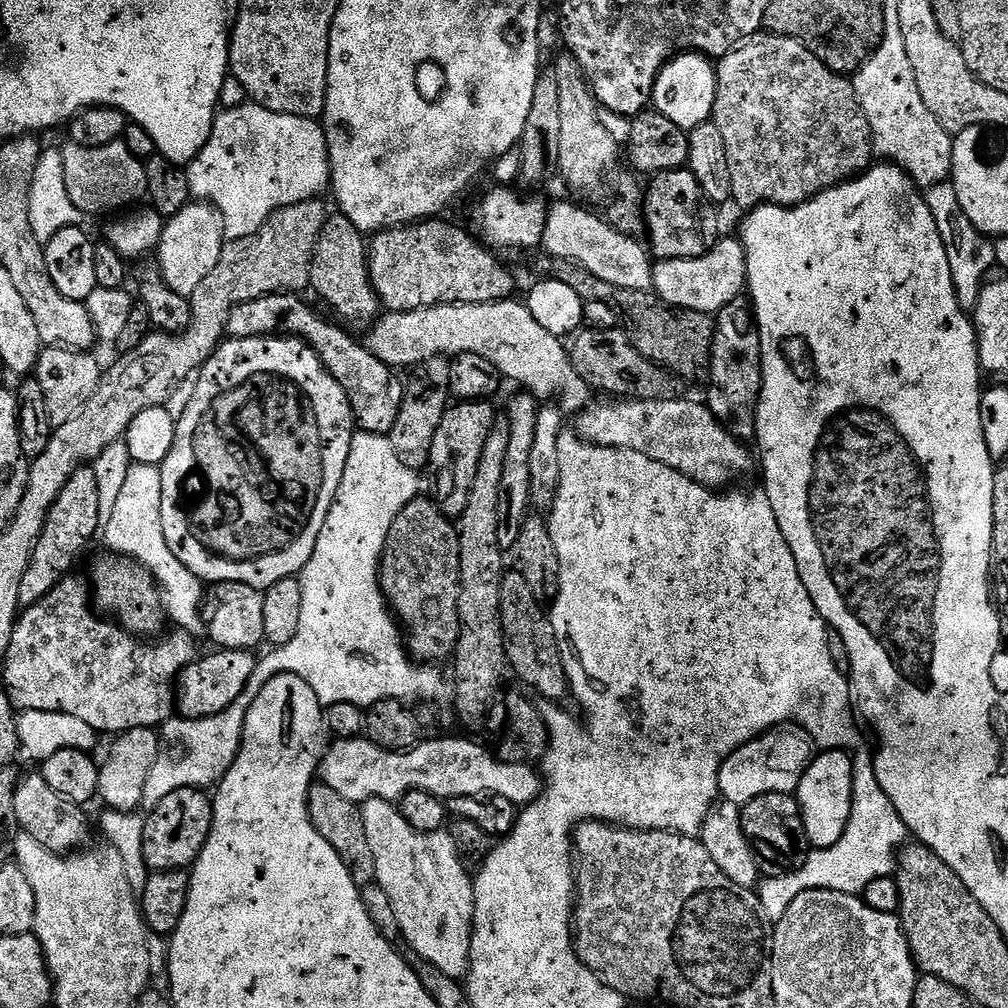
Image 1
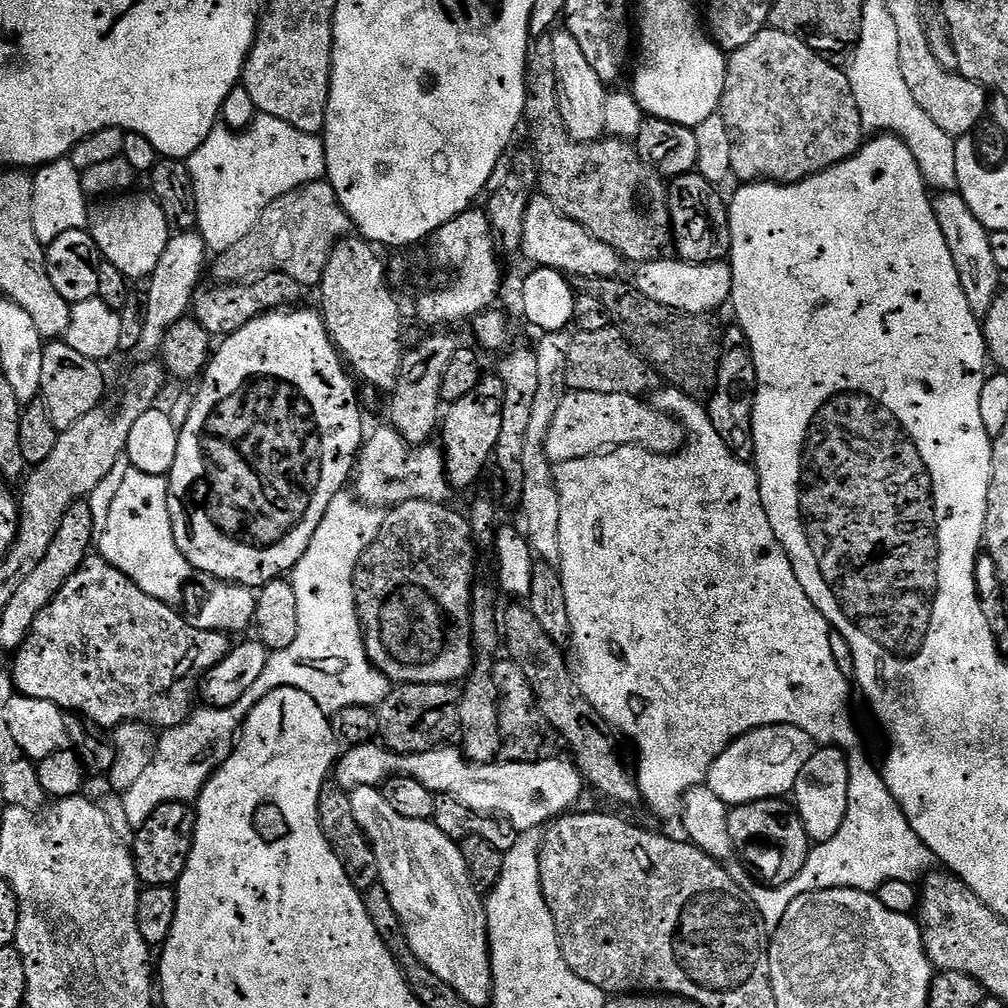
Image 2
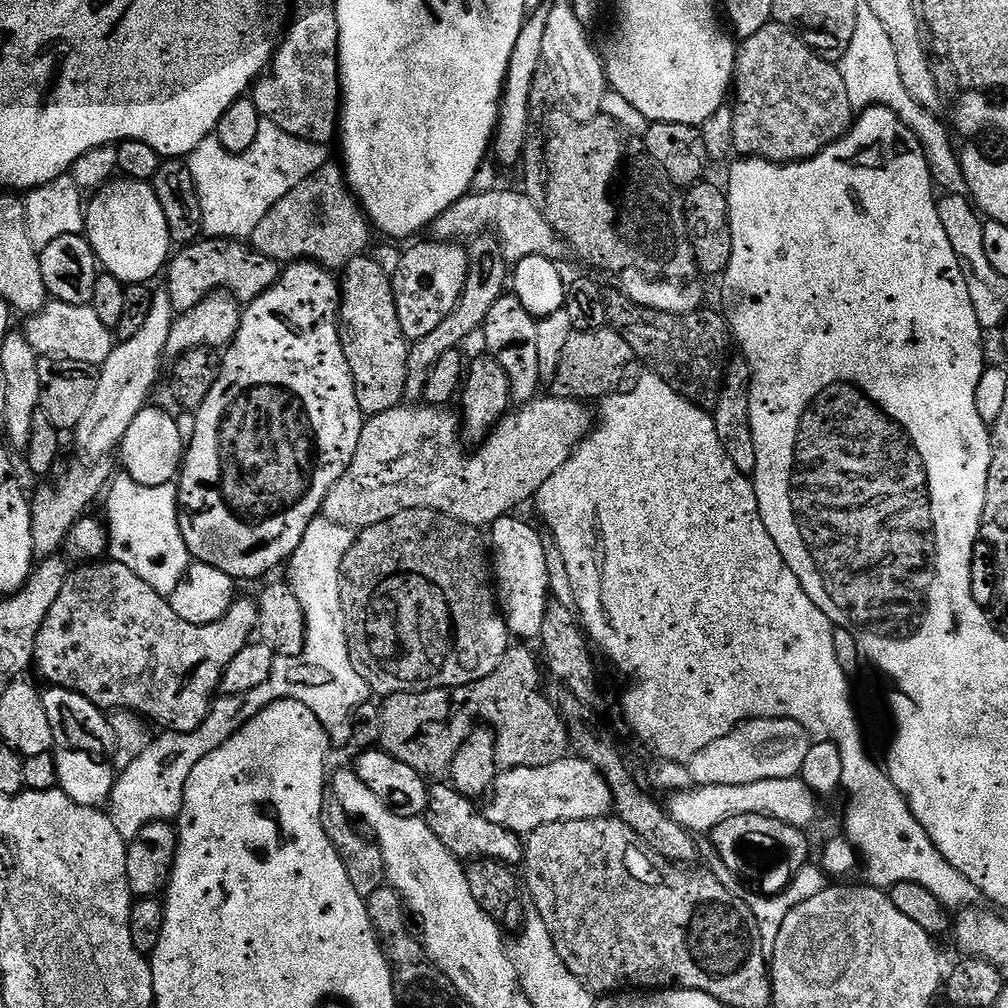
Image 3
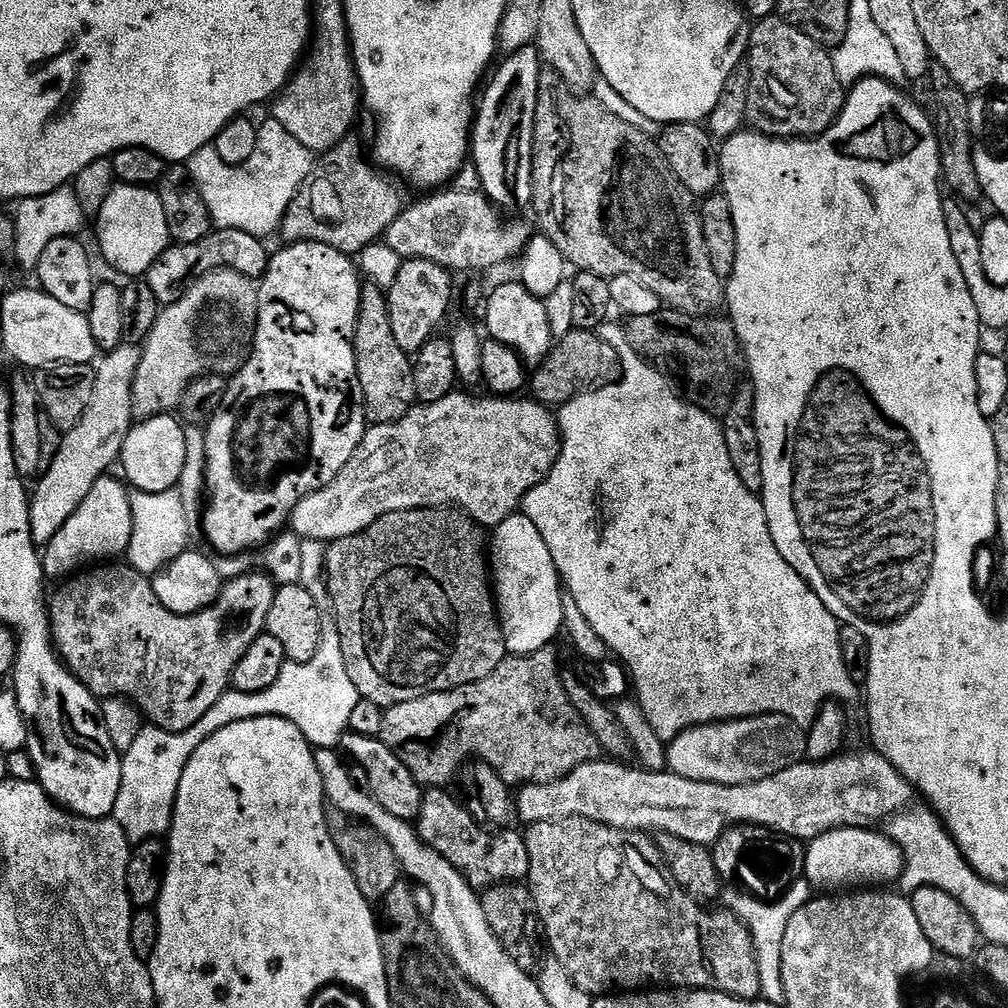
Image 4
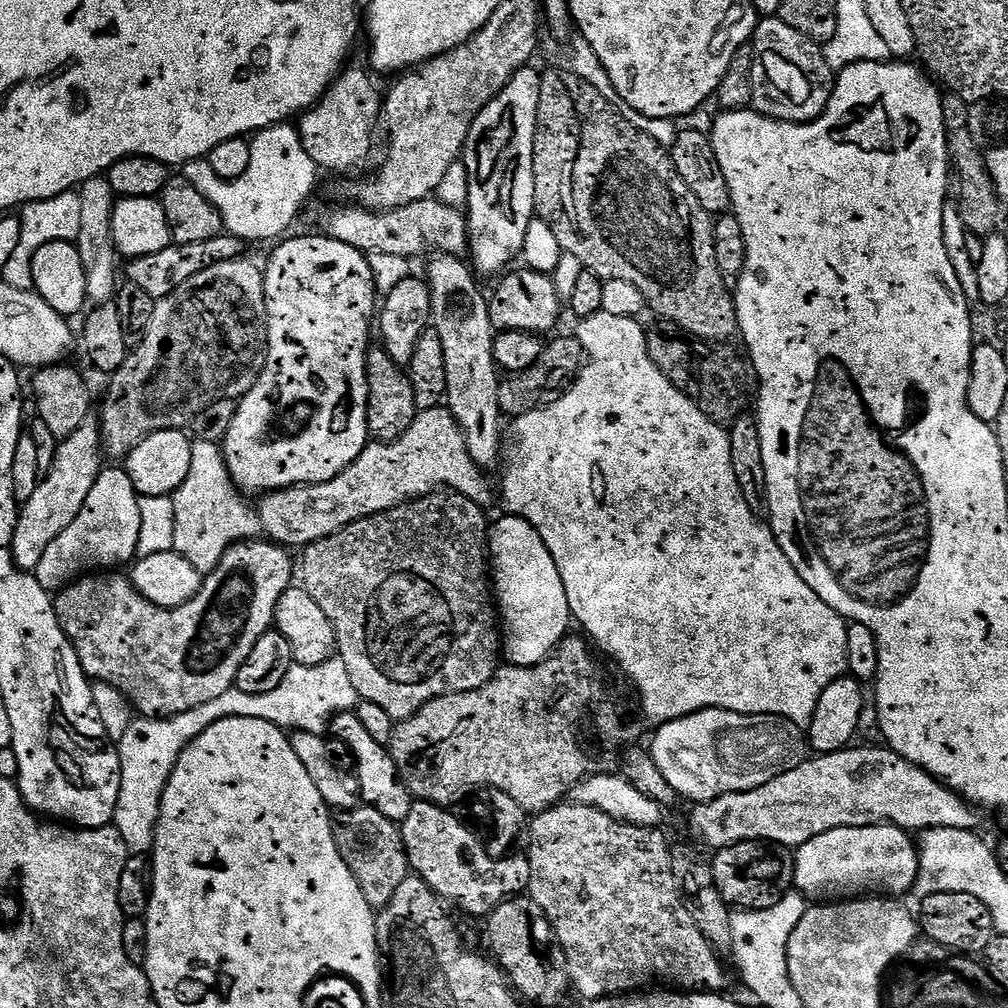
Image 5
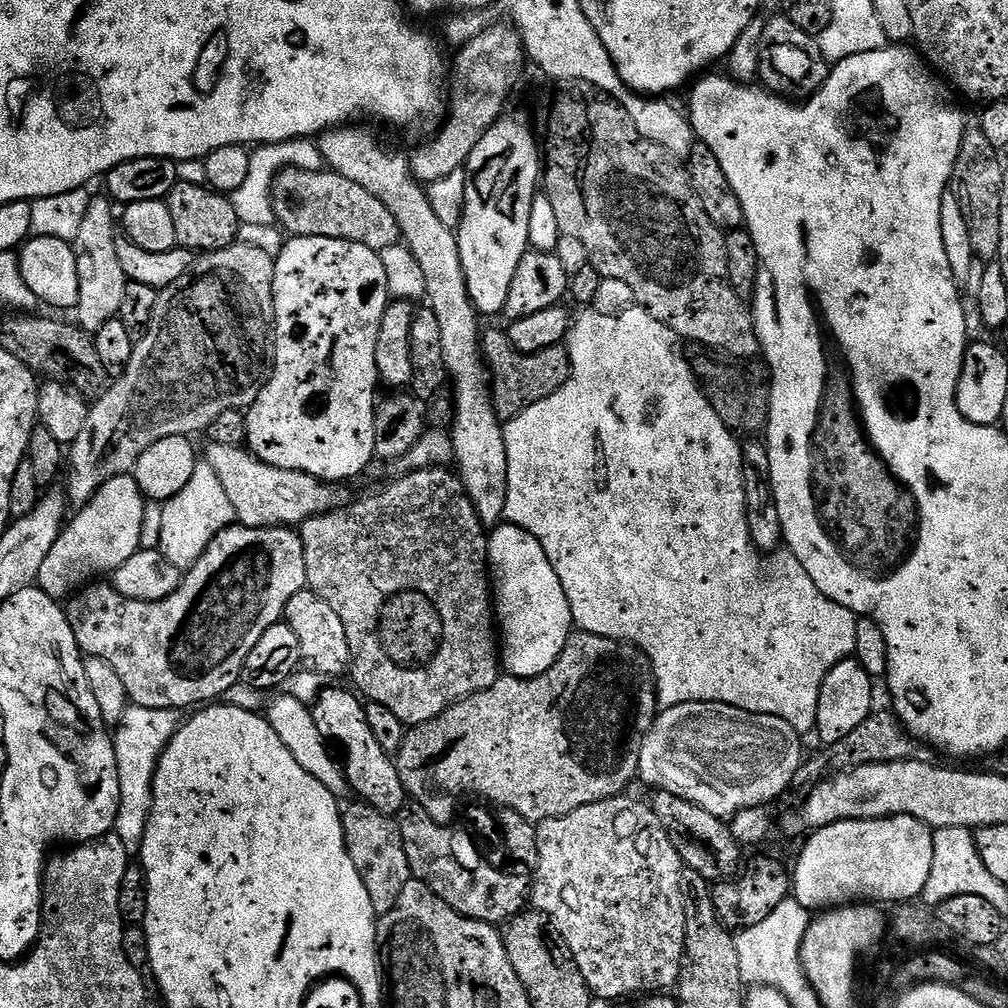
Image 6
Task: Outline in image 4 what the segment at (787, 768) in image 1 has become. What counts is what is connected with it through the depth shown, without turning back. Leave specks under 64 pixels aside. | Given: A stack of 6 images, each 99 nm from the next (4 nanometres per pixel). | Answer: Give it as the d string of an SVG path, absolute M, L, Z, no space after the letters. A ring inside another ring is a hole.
M748 716L745 720L726 720L718 724L702 724L699 728L687 728L667 745L667 753L667 767L682 778L711 784L749 784L801 763L808 754L808 738L805 729L795 724L789 716Z

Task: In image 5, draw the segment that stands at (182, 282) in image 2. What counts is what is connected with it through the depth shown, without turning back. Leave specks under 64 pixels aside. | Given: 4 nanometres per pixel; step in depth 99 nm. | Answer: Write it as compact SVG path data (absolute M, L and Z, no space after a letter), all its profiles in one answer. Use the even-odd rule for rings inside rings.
M89 418L74 434L63 437L56 449L54 462L46 470L46 475L34 490L29 500L23 501L16 518L16 529L12 539L12 557L17 568L35 570L38 562L42 562L42 554L78 518L78 510L86 506L86 498L90 498L90 490L94 490L94 482L98 478L102 461L102 428L95 419Z

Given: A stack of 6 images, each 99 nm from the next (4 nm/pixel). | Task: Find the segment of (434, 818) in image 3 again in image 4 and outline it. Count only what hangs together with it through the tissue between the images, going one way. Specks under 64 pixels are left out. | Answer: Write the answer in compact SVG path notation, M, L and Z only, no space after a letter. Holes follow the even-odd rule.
M447 787L428 788L424 793L422 810L414 827L419 835L450 866L454 866L466 878L471 888L483 890L493 884L527 881L530 870L530 850L528 841L513 830L500 830L491 836L487 827L480 828L481 821L471 816L454 797Z

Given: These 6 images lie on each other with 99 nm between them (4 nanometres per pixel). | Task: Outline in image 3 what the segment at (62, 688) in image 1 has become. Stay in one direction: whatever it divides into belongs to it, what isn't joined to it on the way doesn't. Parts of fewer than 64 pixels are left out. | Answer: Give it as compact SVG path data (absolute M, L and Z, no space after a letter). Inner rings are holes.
M111 558L103 562L88 562L83 566L76 566L69 571L66 578L66 586L62 586L62 594L58 594L58 599L54 601L54 606L50 614L46 614L46 622L42 622L42 630L38 630L38 642L34 646L35 671L40 671L40 676L44 680L49 680L49 685L58 688L69 688L72 692L77 692L85 696L95 708L101 710L123 710L126 712L135 712L137 716L144 717L145 721L153 725L161 724L161 729L170 732L193 732L202 726L202 722L207 718L208 712L212 709L212 701L217 699L218 689L220 687L220 676L230 666L230 661L238 655L238 650L242 650L257 635L260 623L258 614L260 605L255 599L243 600L237 598L232 601L232 608L218 622L213 624L191 624L182 622L178 614L174 614L171 603L165 597L158 595L153 588L146 586L134 570L126 570L126 566L119 564L117 560Z

